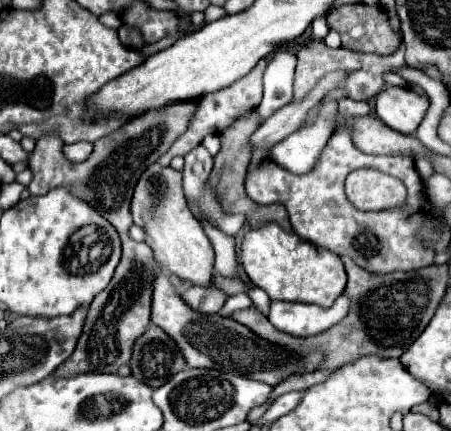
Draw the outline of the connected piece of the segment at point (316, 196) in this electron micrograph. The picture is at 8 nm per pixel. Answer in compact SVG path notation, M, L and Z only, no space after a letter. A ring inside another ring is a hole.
M333 134L319 156L315 170L307 174L293 174L273 162L261 162L251 168L251 176L247 174L245 190L257 204L283 204L297 236L317 248L351 256L351 260L359 266L397 266L397 270L405 268L403 256L409 256L409 270L417 270L431 266L435 256L435 252L423 248L415 238L415 232L423 226L429 212L427 198L419 198L419 182L421 176L415 168L413 156L369 156L357 150L347 134ZM357 168L375 168L399 178L409 192L407 206L383 212L355 210L345 198L343 182L345 176Z

